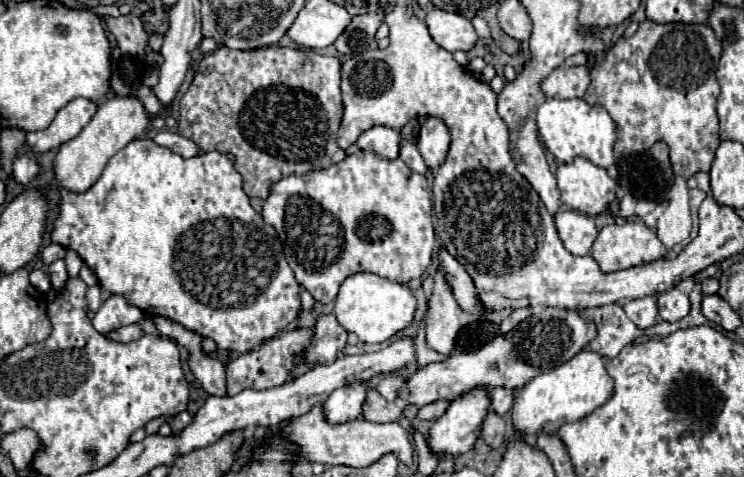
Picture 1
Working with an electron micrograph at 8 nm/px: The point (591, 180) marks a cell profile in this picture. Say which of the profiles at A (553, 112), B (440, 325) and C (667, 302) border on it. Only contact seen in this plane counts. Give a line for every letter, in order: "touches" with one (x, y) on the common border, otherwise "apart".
A: touches (586, 159)
B: apart
C: apart

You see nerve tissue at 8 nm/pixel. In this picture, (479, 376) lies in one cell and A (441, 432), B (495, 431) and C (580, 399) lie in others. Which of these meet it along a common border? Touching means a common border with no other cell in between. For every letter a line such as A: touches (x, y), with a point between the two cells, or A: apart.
A: touches (468, 392)
B: apart
C: touches (556, 366)

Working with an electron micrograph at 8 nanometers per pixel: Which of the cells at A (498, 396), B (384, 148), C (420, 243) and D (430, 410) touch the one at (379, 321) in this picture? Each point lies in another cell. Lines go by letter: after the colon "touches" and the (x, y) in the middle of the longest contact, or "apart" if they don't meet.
A: apart
B: apart
C: touches (369, 272)
D: apart

